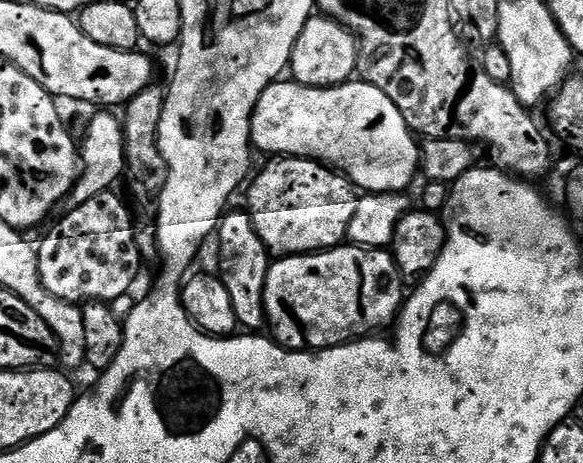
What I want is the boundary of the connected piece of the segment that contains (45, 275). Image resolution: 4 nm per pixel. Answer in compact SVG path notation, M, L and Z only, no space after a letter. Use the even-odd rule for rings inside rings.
M116 192L94 196L94 200L86 200L86 204L82 204L81 206L72 206L69 211L69 214L66 215L65 218L62 219L61 222L41 240L41 242L38 242L42 284L46 288L46 292L50 292L52 296L58 296L58 300L66 300L67 302L74 302L77 304L87 304L89 302L103 302L105 304L115 303L115 298L122 297L123 294L135 284L136 277L140 274L140 265L142 265L140 249L136 243L136 224L134 221L134 214L131 214L131 212L128 211L127 204L116 195Z

